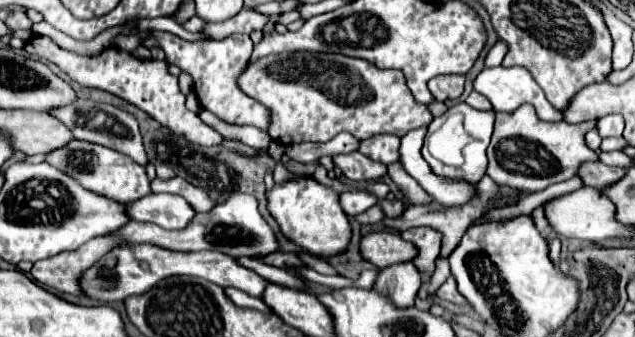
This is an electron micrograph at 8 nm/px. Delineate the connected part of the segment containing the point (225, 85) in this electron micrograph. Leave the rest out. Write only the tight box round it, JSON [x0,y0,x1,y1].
[140,33,270,133]

